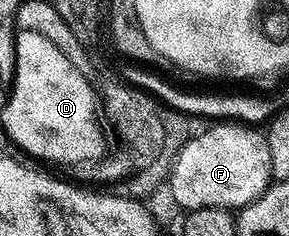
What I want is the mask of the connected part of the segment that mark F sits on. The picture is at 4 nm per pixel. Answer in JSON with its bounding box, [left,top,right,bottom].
[167,120,273,212]

